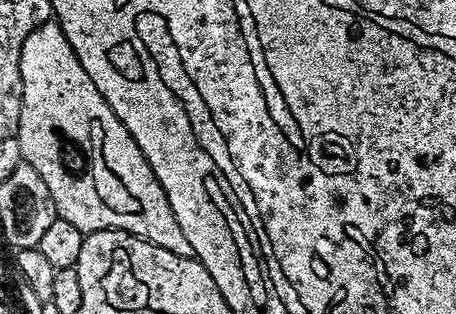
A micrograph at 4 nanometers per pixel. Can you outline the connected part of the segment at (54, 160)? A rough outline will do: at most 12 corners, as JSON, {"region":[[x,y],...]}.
{"region":[[58,21],[21,45],[23,162],[58,218],[193,245]]}

